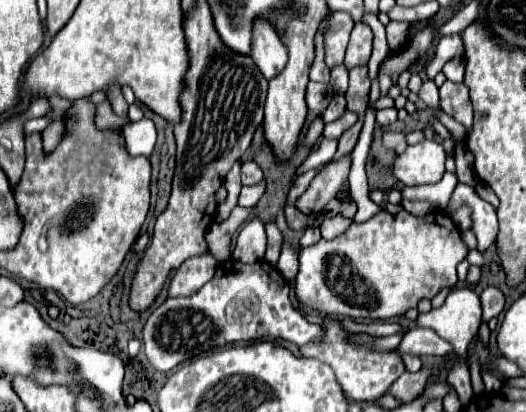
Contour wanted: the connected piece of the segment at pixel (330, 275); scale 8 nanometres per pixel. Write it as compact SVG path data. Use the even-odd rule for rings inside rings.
M380 210L368 222L352 222L350 228L334 240L320 240L314 246L302 248L300 272L296 276L294 290L296 298L302 304L308 304L314 310L330 316L388 320L394 316L402 316L410 308L416 308L422 298L432 300L442 288L454 288L458 284L456 266L466 256L468 248L462 242L458 228L454 228L454 222L442 210L432 210L426 216L414 216L406 210L400 210L394 216L386 210Z

